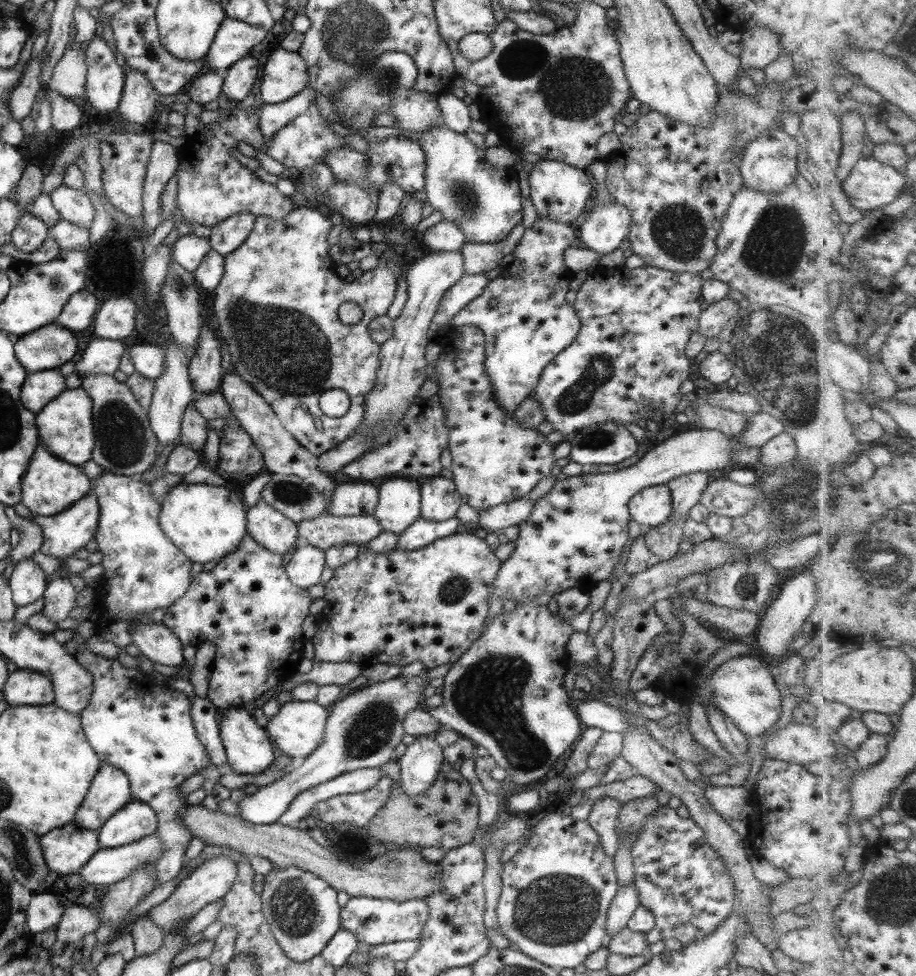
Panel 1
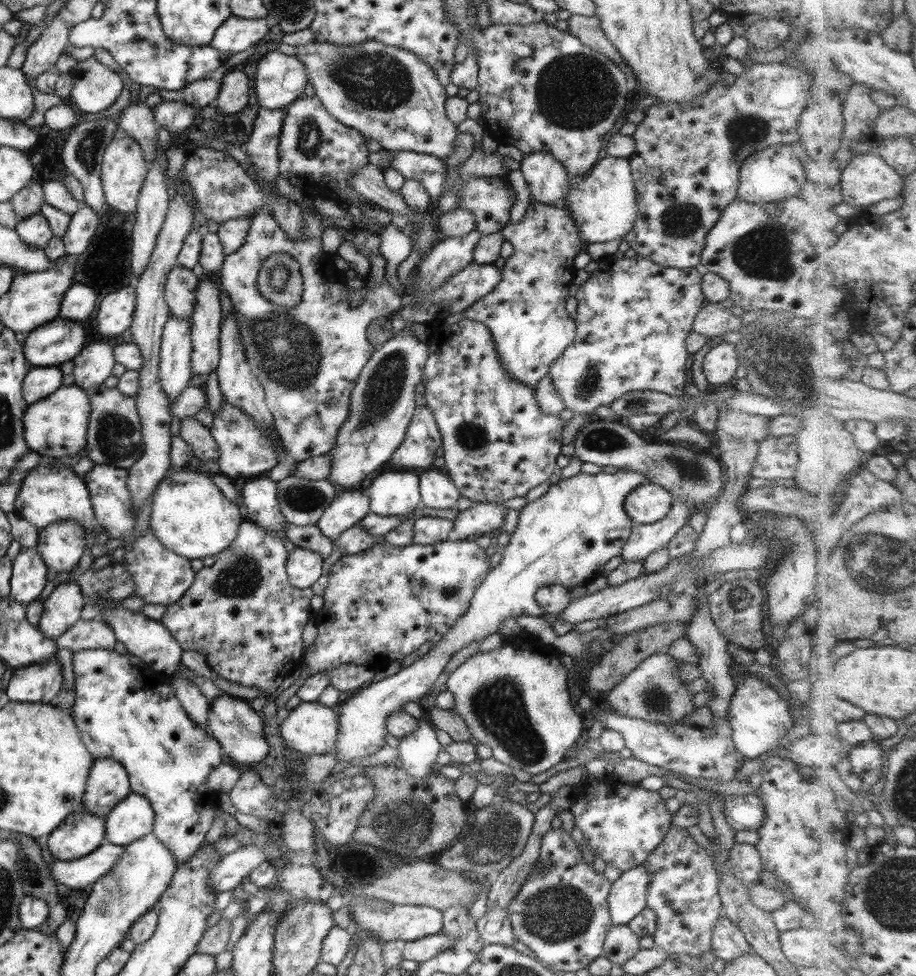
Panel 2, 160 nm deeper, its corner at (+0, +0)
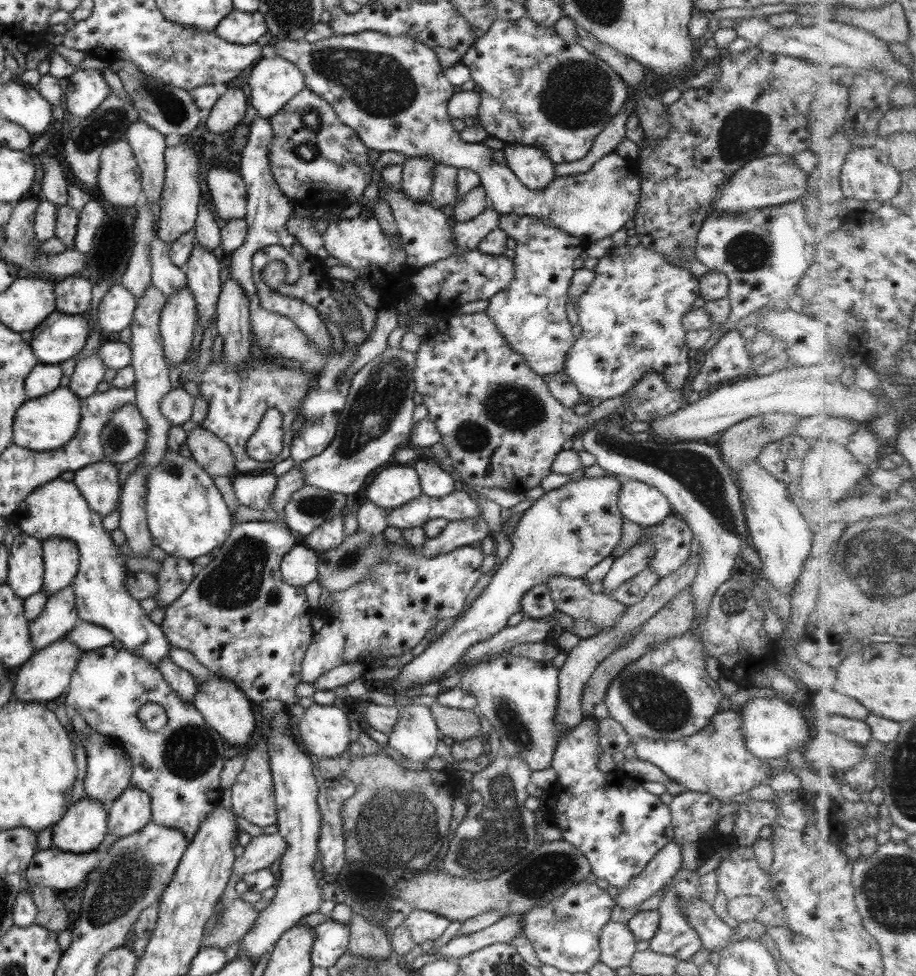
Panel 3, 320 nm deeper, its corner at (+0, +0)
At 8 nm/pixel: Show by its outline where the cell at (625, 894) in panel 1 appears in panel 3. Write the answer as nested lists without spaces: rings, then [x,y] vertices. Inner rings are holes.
[[[671,840],[651,857],[640,874],[623,890],[619,890],[615,904],[622,909],[641,904],[666,886],[680,868],[680,845]]]

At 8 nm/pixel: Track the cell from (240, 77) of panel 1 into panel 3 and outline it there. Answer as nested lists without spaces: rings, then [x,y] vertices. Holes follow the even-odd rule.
[[[227,87],[227,90],[218,97],[209,111],[205,121],[207,130],[211,134],[224,134],[233,130],[243,118],[247,108],[245,94],[237,88]]]

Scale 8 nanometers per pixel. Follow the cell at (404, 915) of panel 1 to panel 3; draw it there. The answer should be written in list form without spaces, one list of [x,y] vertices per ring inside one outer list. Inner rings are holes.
[[[415,909],[405,917],[401,925],[405,925],[409,929],[415,944],[423,945],[439,938],[449,923],[450,920],[444,916]]]

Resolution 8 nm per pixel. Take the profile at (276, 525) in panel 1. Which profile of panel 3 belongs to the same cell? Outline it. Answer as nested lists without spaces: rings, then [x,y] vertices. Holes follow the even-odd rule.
[[[273,473],[262,475],[234,474],[231,478],[232,489],[240,505],[255,510],[268,506],[270,494],[276,487],[276,476]]]

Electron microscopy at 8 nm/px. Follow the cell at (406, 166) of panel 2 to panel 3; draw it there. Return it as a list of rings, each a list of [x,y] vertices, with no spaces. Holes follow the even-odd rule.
[[[435,164],[433,169],[433,183],[430,188],[431,206],[435,209],[440,207],[453,207],[457,200],[457,169],[441,164]]]

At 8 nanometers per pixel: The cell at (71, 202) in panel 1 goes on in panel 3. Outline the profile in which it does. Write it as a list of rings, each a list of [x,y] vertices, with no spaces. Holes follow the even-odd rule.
[[[46,154],[38,155],[41,168],[43,169],[43,180],[40,182],[41,192],[39,198],[44,199],[51,205],[60,207],[66,205],[67,190],[69,182],[63,178],[62,168],[55,158]]]

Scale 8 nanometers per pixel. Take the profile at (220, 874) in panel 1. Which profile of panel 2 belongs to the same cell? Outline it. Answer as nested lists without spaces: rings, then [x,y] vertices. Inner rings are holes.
[[[255,845],[238,847],[235,851],[220,857],[217,866],[210,872],[209,884],[215,894],[233,890],[248,874],[265,861],[265,855]]]

